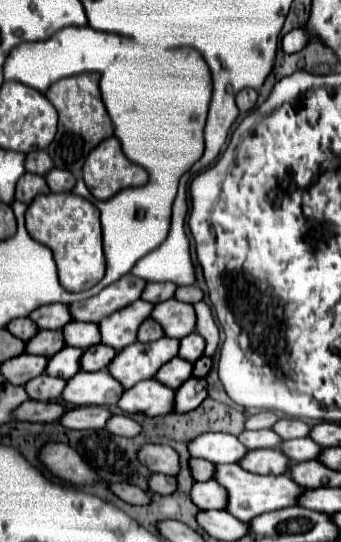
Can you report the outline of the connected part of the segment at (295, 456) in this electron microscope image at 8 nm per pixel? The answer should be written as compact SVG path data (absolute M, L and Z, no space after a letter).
M304 437L304 439L288 439L288 441L282 441L282 443L278 445L278 449L280 449L292 463L298 463L298 461L316 459L322 447L316 445L312 439Z

